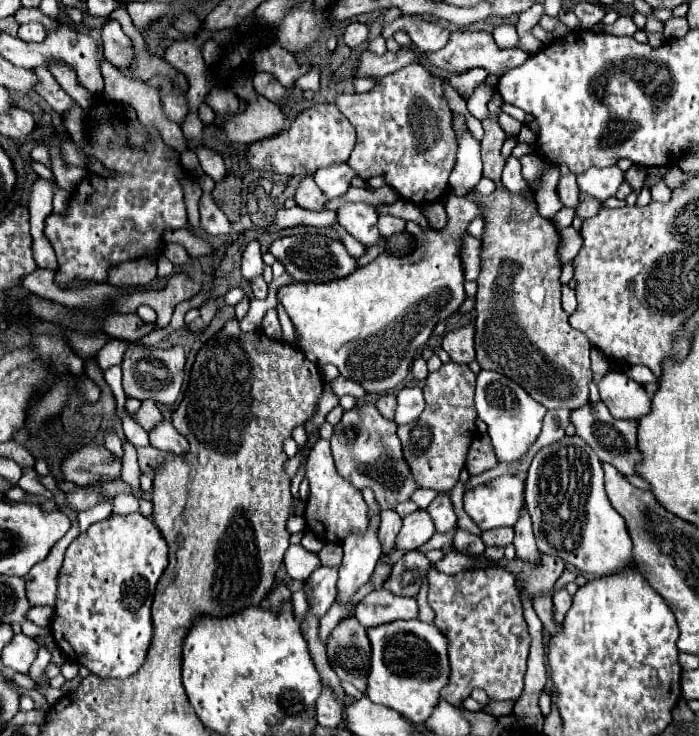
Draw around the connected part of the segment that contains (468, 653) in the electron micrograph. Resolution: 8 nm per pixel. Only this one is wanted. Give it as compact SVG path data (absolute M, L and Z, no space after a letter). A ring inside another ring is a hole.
M431 566L427 582L428 604L436 612L434 626L450 640L448 656L452 672L442 698L460 706L474 688L482 688L494 700L518 700L524 690L530 634L512 574L502 568L480 568L447 575Z

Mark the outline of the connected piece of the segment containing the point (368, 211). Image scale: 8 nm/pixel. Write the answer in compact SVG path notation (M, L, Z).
M360 202L360 204L344 204L338 208L338 224L366 248L372 248L382 240L376 222L378 214L374 206Z

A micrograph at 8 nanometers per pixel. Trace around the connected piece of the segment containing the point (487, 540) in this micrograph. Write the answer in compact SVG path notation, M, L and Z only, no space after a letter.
M502 526L502 528L492 528L492 530L486 530L482 532L482 540L486 546L508 546L514 538L514 530L510 526Z

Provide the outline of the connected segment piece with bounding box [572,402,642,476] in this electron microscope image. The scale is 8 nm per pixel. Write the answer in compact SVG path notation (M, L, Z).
M596 402L596 404L586 404L578 410L574 410L572 412L572 424L576 426L576 434L580 438L584 438L594 448L600 462L608 462L608 464L616 466L616 470L622 472L624 476L636 474L636 466L642 460L642 452L638 450L638 440L636 440L638 422L616 420L602 402Z

